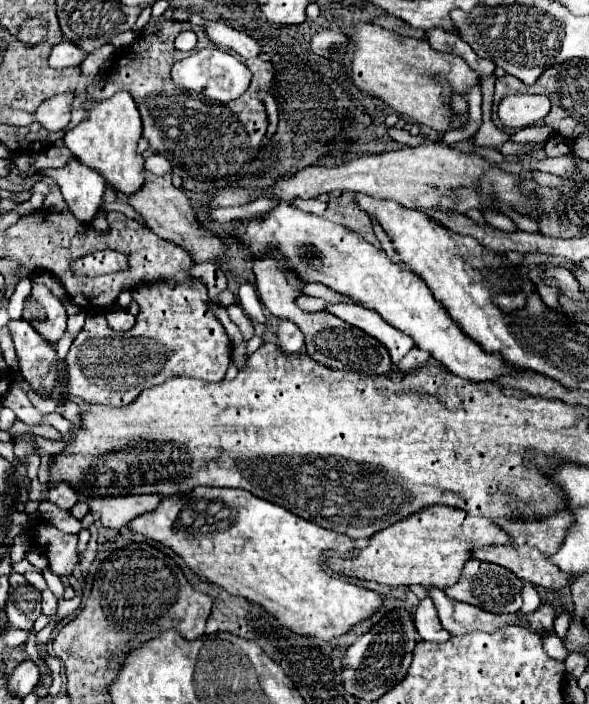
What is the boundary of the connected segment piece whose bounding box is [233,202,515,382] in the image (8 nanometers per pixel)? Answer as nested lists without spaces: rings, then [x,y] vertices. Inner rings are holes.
[[[281,202],[277,208],[273,208],[263,220],[235,220],[233,224],[237,238],[247,242],[255,256],[263,254],[269,246],[277,246],[305,282],[321,282],[341,294],[351,296],[357,304],[379,312],[381,318],[411,336],[415,346],[427,350],[453,374],[471,382],[487,382],[491,378],[515,372],[515,366],[509,366],[501,354],[489,354],[481,350],[477,342],[465,336],[445,306],[433,298],[431,290],[417,274],[401,264],[391,262],[383,250],[377,250],[357,232],[315,214],[297,210],[287,202]]]

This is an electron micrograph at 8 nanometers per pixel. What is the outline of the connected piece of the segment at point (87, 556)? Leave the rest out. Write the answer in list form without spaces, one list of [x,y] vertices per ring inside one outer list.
[[[93,524],[88,527],[88,530],[90,531],[91,538],[81,556],[81,566],[82,566],[81,578],[83,579],[87,578],[91,564],[95,560],[97,554],[97,538],[98,538],[97,528]]]

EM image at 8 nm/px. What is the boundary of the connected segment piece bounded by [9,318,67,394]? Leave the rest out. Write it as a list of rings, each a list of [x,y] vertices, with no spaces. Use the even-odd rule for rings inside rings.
[[[23,318],[9,322],[9,330],[13,334],[21,374],[31,388],[45,394],[51,394],[57,384],[65,388],[65,362],[57,358],[55,346],[33,330],[33,326]]]

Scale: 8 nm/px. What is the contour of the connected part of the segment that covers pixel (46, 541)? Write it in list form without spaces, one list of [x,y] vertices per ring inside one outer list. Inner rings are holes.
[[[41,522],[35,528],[35,540],[45,550],[47,558],[49,558],[49,568],[57,576],[73,574],[73,570],[79,562],[75,534],[65,534],[61,530],[57,530],[51,522]]]

